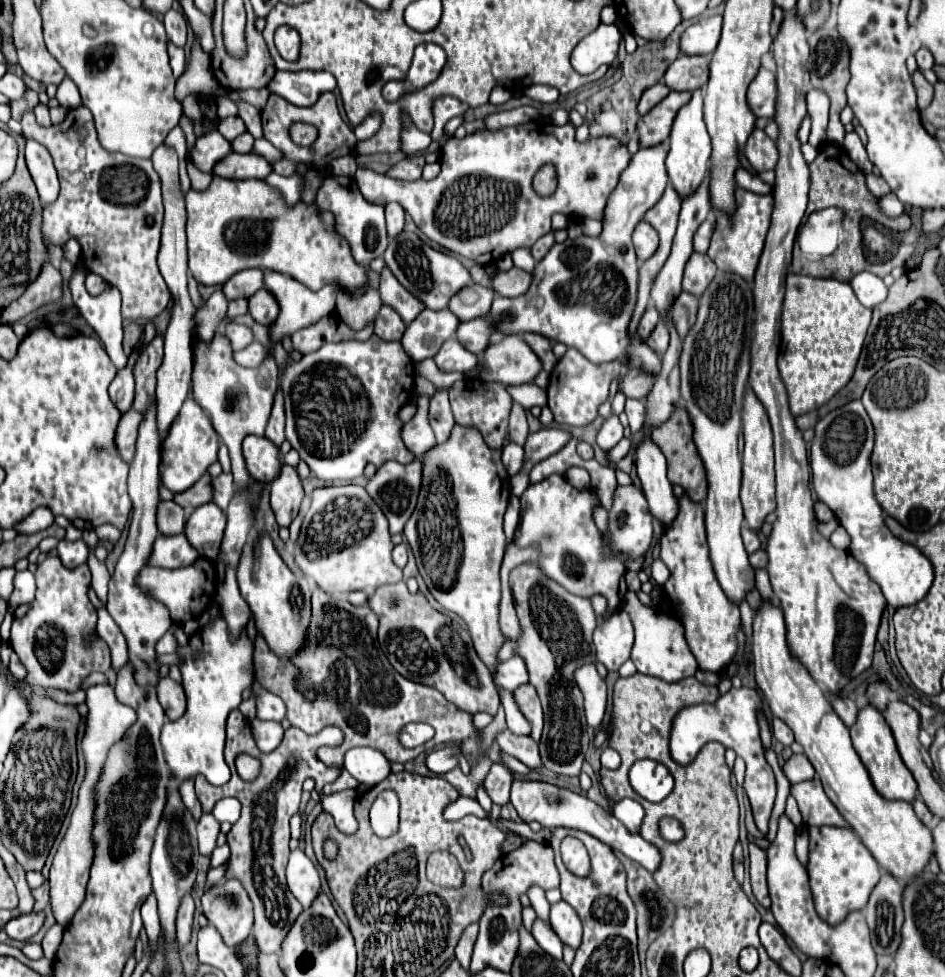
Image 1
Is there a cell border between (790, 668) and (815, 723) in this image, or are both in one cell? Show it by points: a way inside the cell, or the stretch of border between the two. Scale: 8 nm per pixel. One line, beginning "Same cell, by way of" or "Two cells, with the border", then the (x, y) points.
Same cell, by way of (814, 711)

